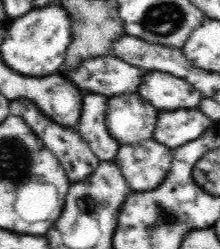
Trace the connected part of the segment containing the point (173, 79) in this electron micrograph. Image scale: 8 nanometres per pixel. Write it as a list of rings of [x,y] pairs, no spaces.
[[[147,72],[141,78],[141,86],[137,88],[143,98],[161,110],[177,110],[177,108],[193,108],[198,106],[202,94],[195,87],[177,76],[169,76],[165,72]]]

